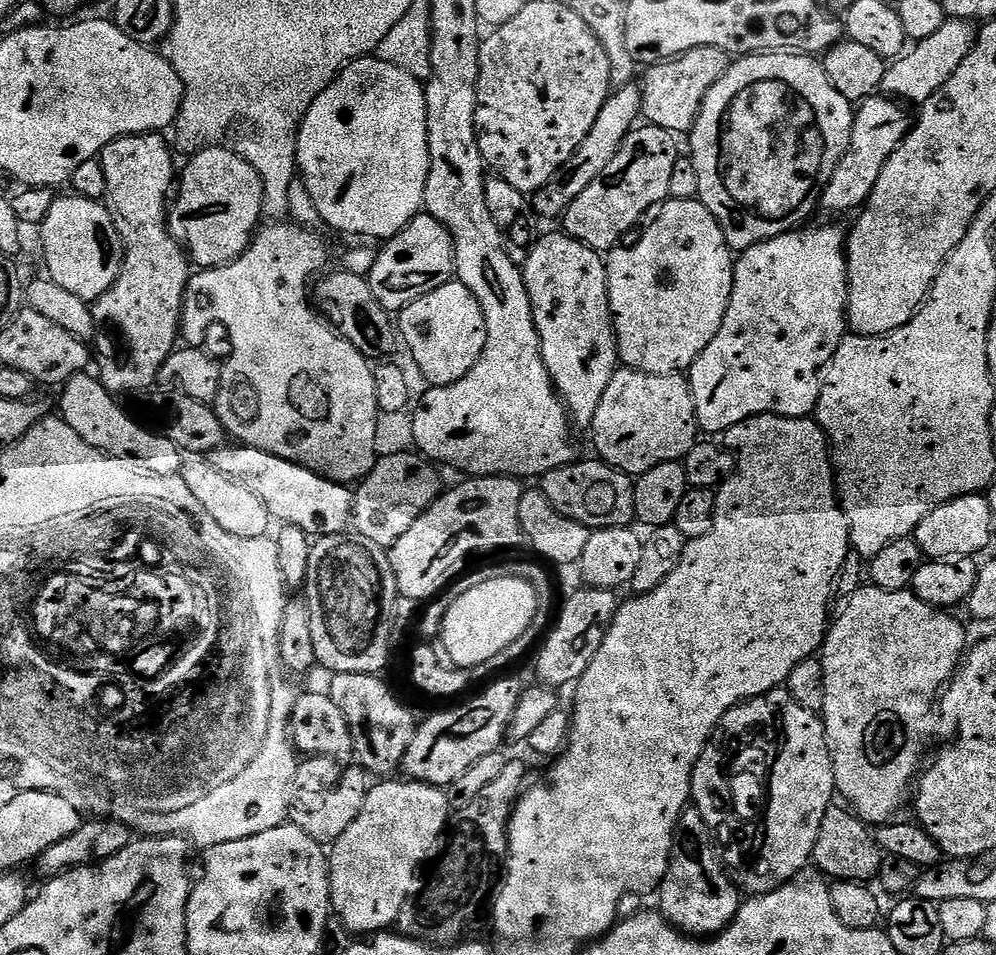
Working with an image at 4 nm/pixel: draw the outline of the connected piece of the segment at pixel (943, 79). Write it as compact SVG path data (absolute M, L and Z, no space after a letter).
M945 19L944 25L933 36L915 41L911 51L885 67L880 92L909 105L923 106L931 96L938 94L938 90L942 90L942 86L946 86L946 82L950 82L950 78L954 78L954 70L958 70L972 53L977 35L978 28L973 21Z

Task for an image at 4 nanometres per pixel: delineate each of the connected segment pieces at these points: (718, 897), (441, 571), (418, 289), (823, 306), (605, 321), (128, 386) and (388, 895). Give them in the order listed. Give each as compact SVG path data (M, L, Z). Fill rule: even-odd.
M695 806L684 809L672 842L672 857L668 872L660 883L659 911L669 924L679 928L689 938L717 936L731 920L742 903L741 893L730 879L714 847L714 834L706 826L702 814Z
M478 476L464 478L457 488L445 491L394 542L388 552L392 563L396 591L399 595L423 602L435 592L443 593L465 571L464 563L475 552L492 552L495 548L516 548L522 544L518 506L525 485L514 476Z
M421 214L377 251L376 261L367 269L366 279L370 290L374 290L374 298L378 298L383 308L399 310L430 294L430 290L453 283L455 270L454 242L446 226L433 216Z
M820 226L818 228L802 228L779 235L778 238L768 239L764 243L743 249L733 265L732 296L727 306L726 317L718 334L706 350L698 357L690 369L690 383L692 385L692 397L696 407L696 423L699 431L704 434L717 432L723 434L729 432L738 422L748 420L752 416L802 416L811 417L816 410L816 403L820 397L820 382L822 373L828 367L832 356L838 350L838 346L847 335L847 306L848 306L848 259L846 251L846 236L842 231L832 226Z
M557 230L549 236L541 235L537 239L522 266L522 271L538 330L542 358L546 362L546 370L550 374L552 385L556 387L561 400L564 401L571 423L577 429L578 427L584 430L591 429L592 419L598 410L598 402L602 402L602 394L606 394L606 386L610 386L610 378L618 371L620 359L610 310L605 257L590 246L578 242L567 232Z
M158 132L123 136L110 142L110 146L103 148L98 157L100 172L104 175L102 200L112 215L120 241L124 244L124 261L114 286L110 286L110 290L106 290L106 294L102 294L91 305L92 316L96 320L94 360L95 363L96 360L100 363L98 379L104 384L104 389L113 394L141 392L159 381L161 366L178 344L176 336L178 340L184 314L184 294L188 291L188 281L194 275L188 253L181 248L168 229L170 193L178 176L178 164L176 168L172 161L173 149L170 144L168 149L164 138Z
M388 778L369 787L362 814L358 814L358 818L350 822L350 826L330 848L328 877L332 895L331 911L335 919L341 920L352 934L379 934L395 925L424 861L432 852L432 847L439 842L444 829L448 827L450 809L448 793L443 787L422 784L419 780L396 779Z

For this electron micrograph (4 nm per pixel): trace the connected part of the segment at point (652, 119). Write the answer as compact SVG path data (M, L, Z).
M702 46L677 56L675 60L662 60L651 65L640 84L643 119L673 134L691 133L702 110L702 102L706 94L710 94L710 86L726 74L729 63L729 53L718 50L718 46Z

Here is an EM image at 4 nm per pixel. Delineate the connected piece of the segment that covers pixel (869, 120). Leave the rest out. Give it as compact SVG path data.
M884 94L868 97L855 109L852 118L852 137L843 158L838 162L830 182L820 196L819 211L828 216L844 216L847 212L855 213L863 209L864 203L874 190L874 182L878 182L878 174L882 174L882 166L898 150L910 127L910 116L904 113L905 105Z

